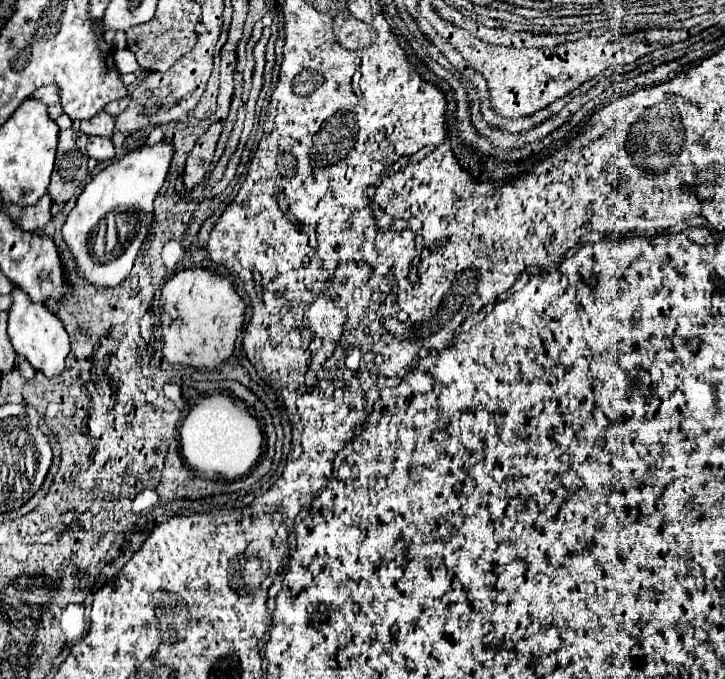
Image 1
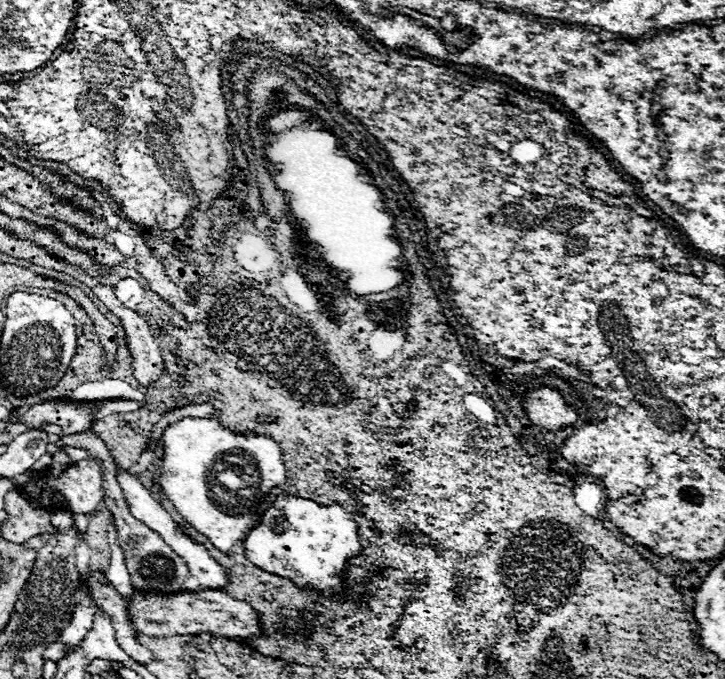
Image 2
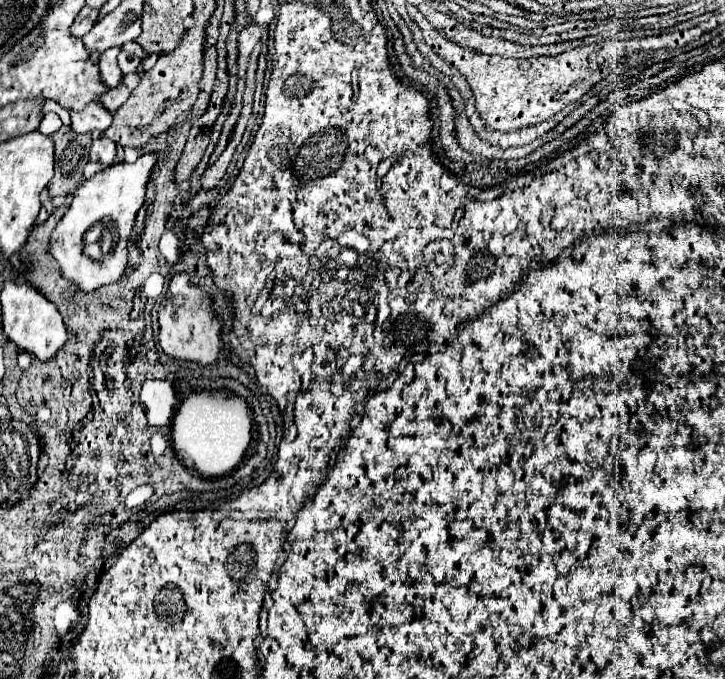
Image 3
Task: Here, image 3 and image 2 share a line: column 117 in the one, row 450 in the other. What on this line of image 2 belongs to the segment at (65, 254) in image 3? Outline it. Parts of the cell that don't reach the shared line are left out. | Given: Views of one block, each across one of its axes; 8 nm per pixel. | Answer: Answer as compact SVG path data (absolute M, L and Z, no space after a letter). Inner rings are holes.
M182 418L168 426L164 430L164 456L160 462L160 476L158 484L162 486L164 494L172 500L176 510L202 534L208 536L208 540L222 550L224 554L230 554L230 548L242 540L252 528L254 528L254 516L256 510L248 508L258 508L262 498L282 484L286 480L286 466L282 462L282 452L280 446L270 438L270 436L254 436L254 434L236 434L228 428L224 428L218 420L212 418ZM230 470L236 474L236 490L228 488L226 484L218 482L214 476L220 472Z

